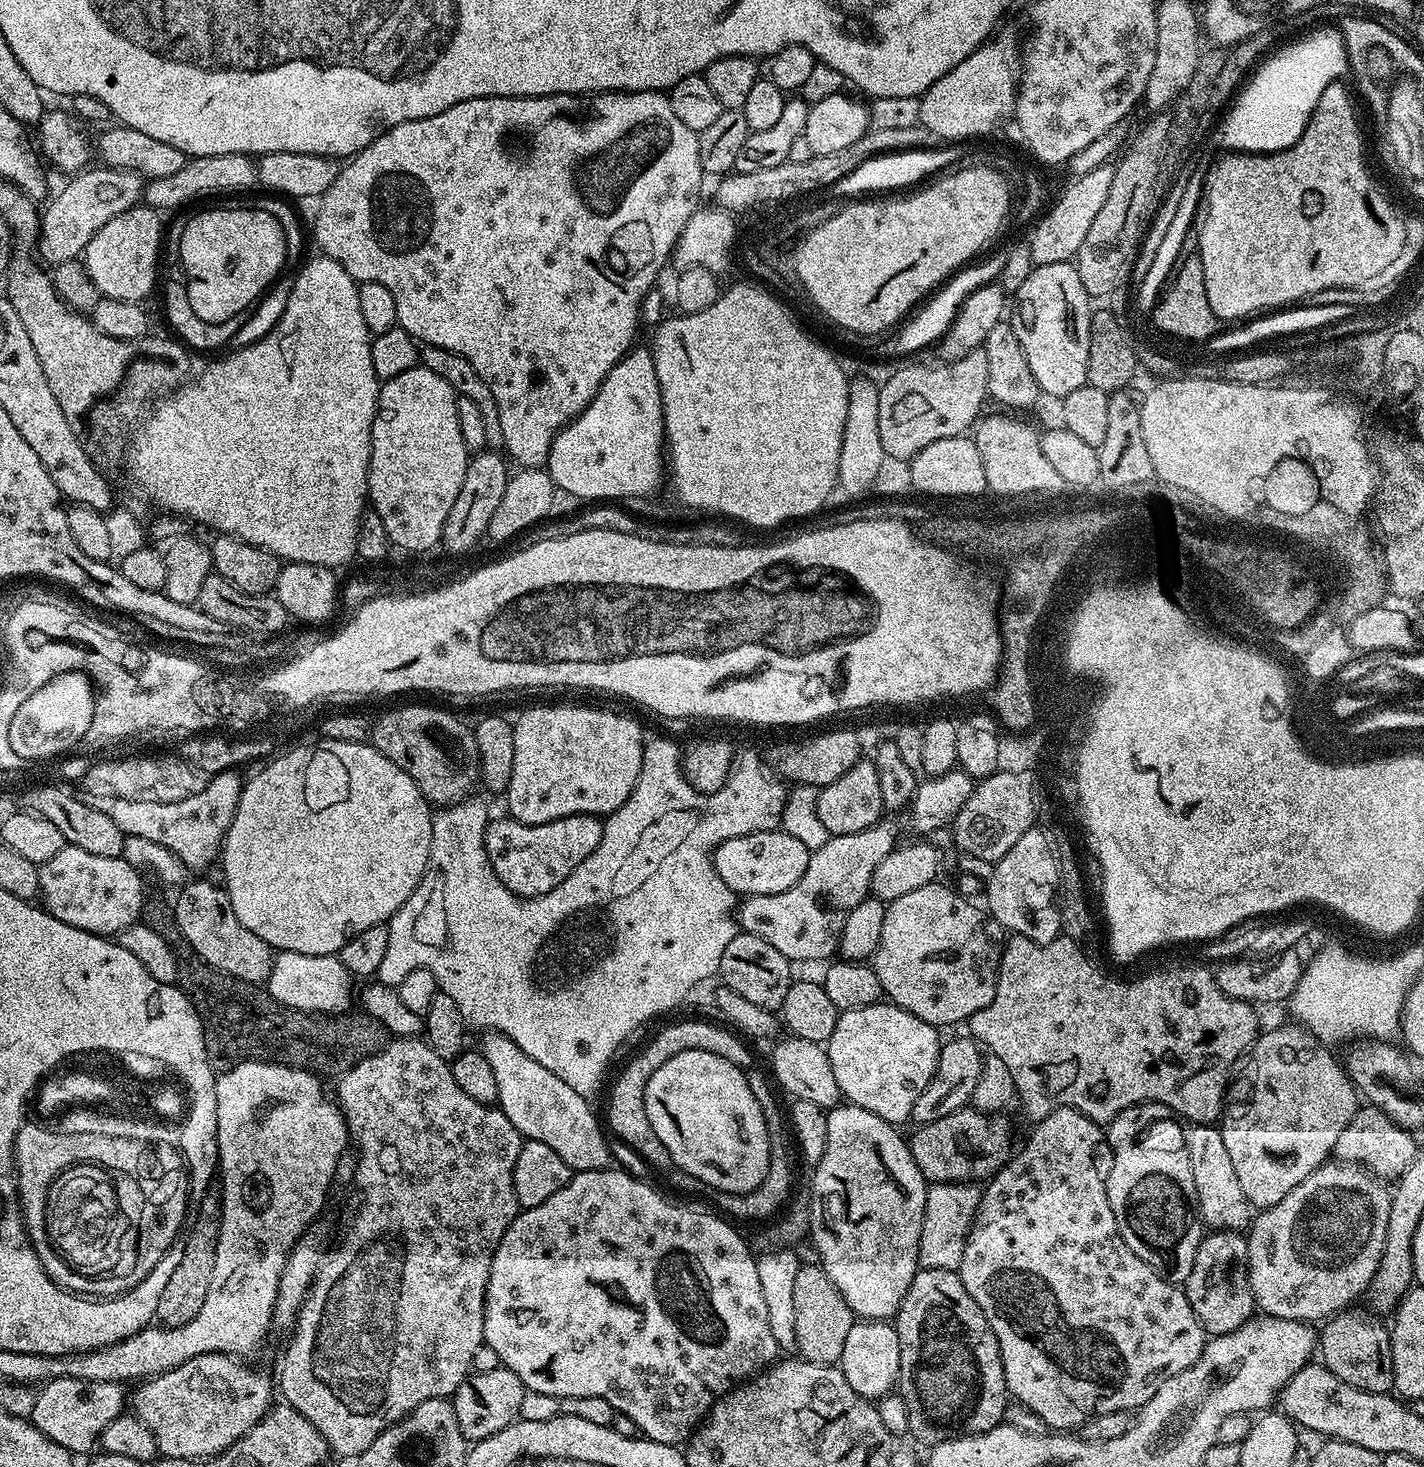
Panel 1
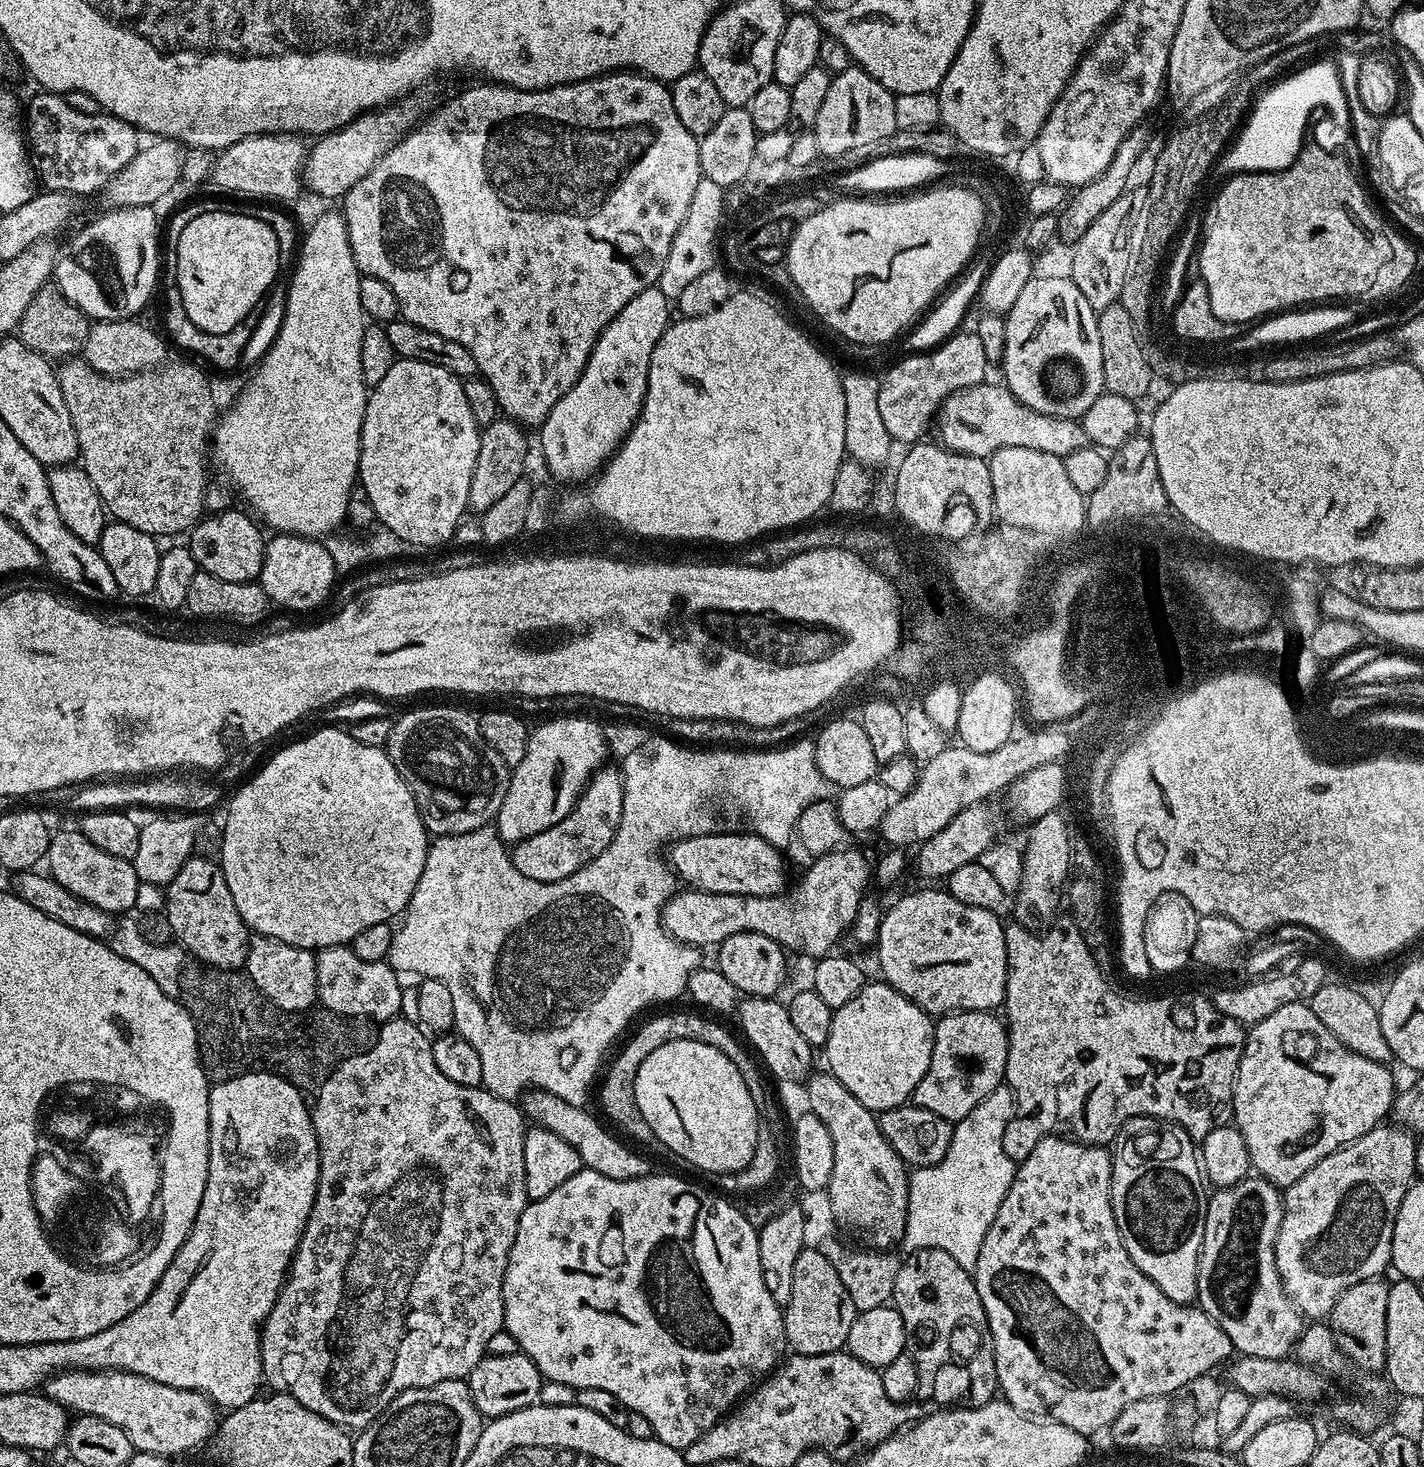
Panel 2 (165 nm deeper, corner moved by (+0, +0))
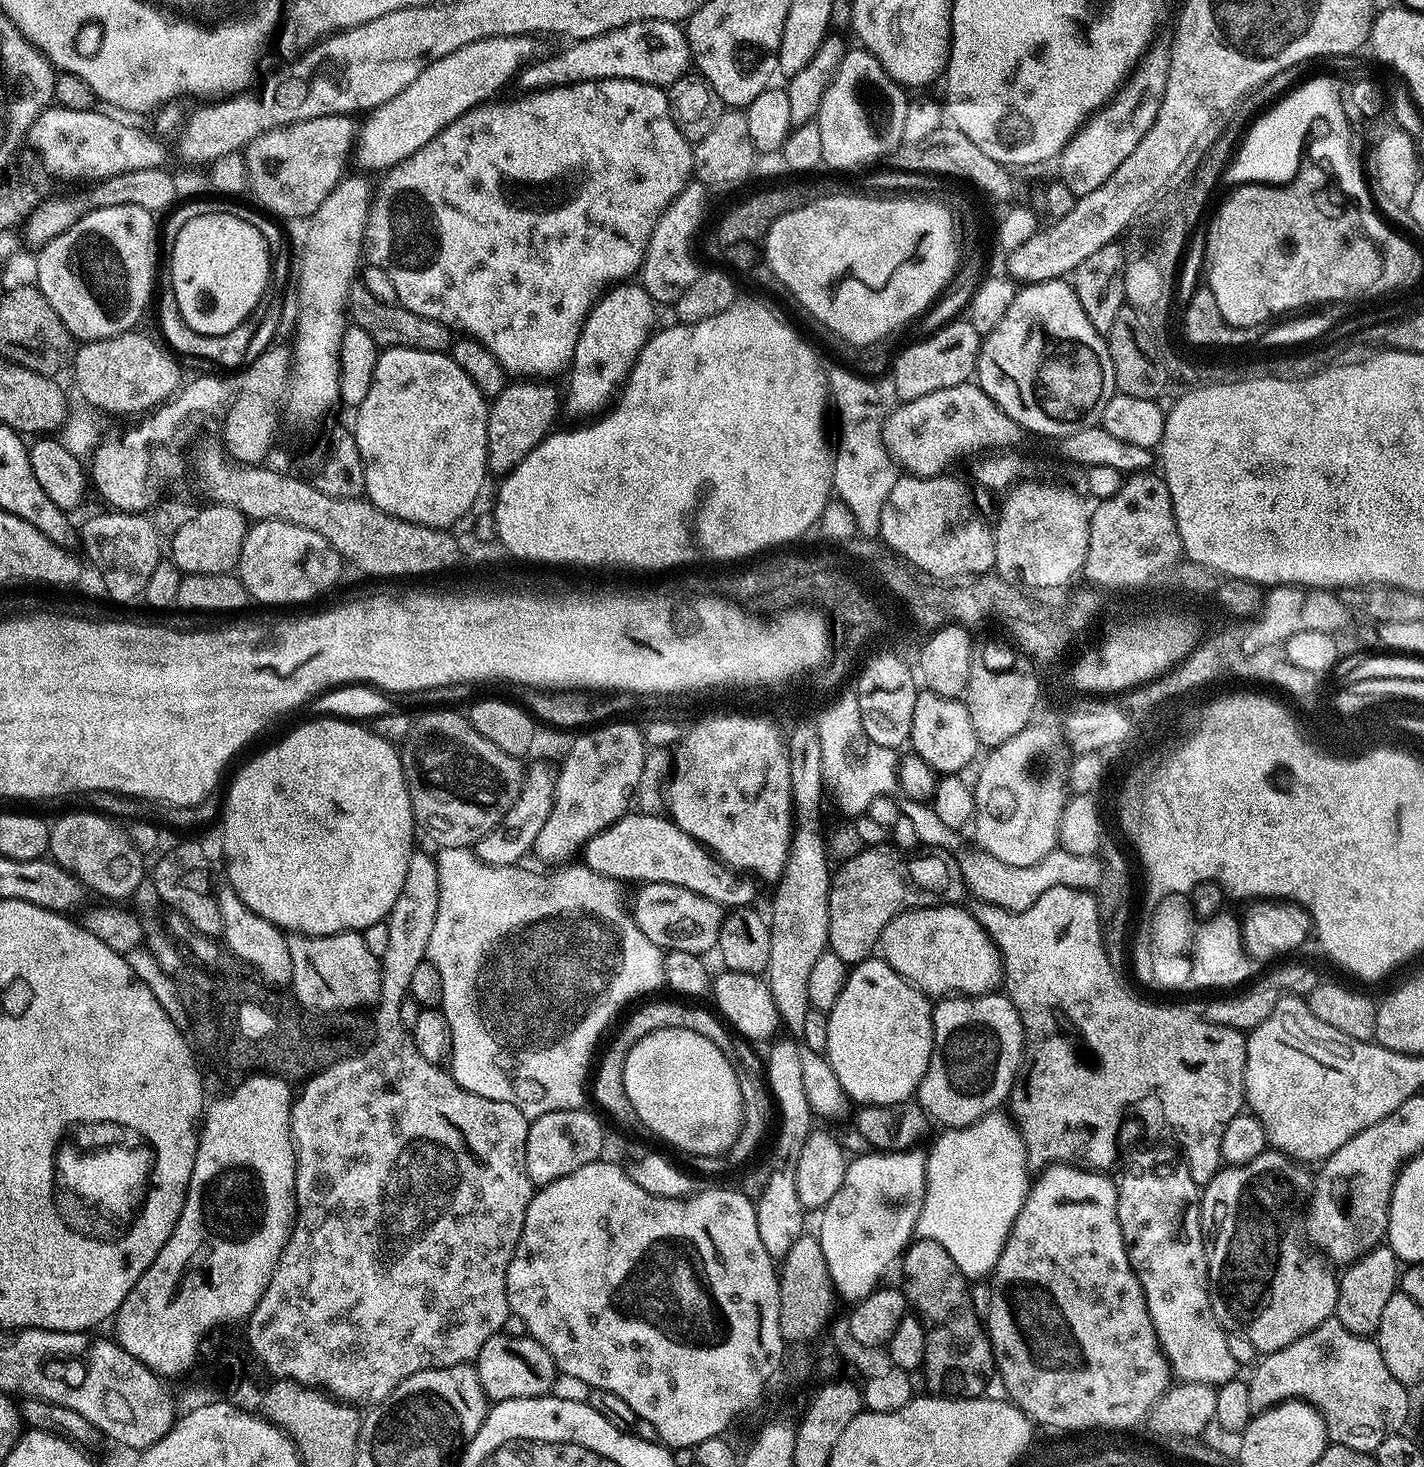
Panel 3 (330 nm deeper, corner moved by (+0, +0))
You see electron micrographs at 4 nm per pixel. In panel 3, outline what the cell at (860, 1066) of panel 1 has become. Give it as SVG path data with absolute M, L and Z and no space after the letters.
M879 958L863 960L849 971L846 986L838 994L828 1018L829 1066L837 1075L847 1099L857 1105L903 1104L911 1101L928 1069L932 1053L932 1010L929 997L901 978L889 964Z

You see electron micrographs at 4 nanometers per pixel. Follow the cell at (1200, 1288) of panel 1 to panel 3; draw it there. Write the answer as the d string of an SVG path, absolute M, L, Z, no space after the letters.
M1266 1150L1258 1154L1245 1164L1233 1164L1231 1166L1221 1167L1220 1172L1209 1184L1203 1185L1202 1195L1200 1198L1200 1228L1204 1231L1205 1237L1210 1238L1210 1247L1207 1249L1208 1254L1208 1293L1214 1314L1218 1322L1224 1327L1224 1331L1242 1338L1250 1338L1254 1342L1257 1353L1267 1354L1274 1350L1282 1350L1282 1346L1290 1346L1290 1342L1298 1342L1310 1330L1314 1330L1322 1322L1333 1319L1336 1310L1336 1299L1338 1298L1337 1273L1332 1273L1333 1265L1331 1263L1323 1264L1314 1253L1308 1249L1308 1240L1304 1237L1304 1228L1306 1232L1306 1209L1310 1204L1310 1193L1314 1187L1313 1173L1308 1173L1303 1163L1288 1156L1285 1152L1275 1150Z

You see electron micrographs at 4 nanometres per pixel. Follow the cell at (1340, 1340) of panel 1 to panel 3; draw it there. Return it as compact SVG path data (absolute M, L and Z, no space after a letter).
M1387 1246L1369 1248L1359 1259L1352 1261L1339 1273L1338 1298L1336 1299L1335 1319L1342 1322L1348 1330L1359 1336L1371 1337L1378 1322L1382 1322L1382 1309L1386 1302L1398 1291L1401 1265L1394 1250Z

